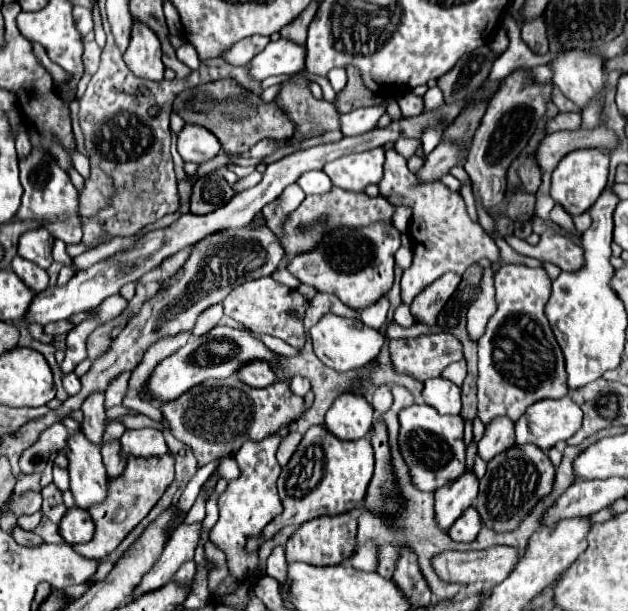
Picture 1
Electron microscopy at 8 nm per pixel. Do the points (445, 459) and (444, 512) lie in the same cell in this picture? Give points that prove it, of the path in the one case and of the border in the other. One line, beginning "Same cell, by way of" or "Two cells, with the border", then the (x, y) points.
Two cells, with the border (435, 492), (443, 487), (443, 485), (447, 485), (447, 483), (463, 475), (466, 471)

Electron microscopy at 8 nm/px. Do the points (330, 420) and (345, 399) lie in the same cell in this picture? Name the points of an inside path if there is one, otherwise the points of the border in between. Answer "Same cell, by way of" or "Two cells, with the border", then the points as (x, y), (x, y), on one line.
Same cell, by way of (340, 411)

